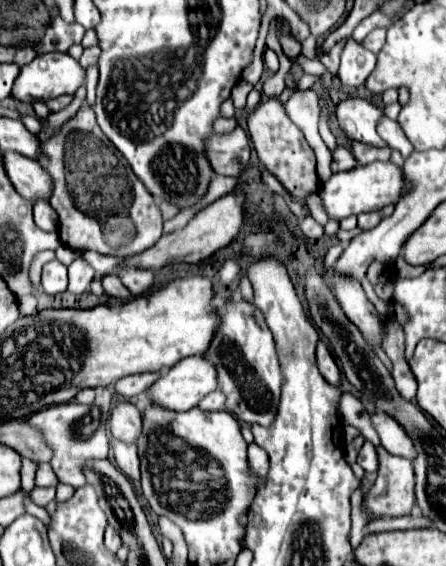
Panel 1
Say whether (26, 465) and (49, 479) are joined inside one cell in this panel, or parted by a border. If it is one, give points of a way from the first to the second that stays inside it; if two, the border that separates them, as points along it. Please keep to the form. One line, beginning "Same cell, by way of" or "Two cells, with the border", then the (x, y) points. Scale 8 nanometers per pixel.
Two cells, with the border (34, 487), (38, 463)

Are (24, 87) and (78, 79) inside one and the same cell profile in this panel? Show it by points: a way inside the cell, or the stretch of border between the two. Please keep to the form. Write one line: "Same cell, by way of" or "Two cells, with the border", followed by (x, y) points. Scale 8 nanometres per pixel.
Same cell, by way of (28, 84)

